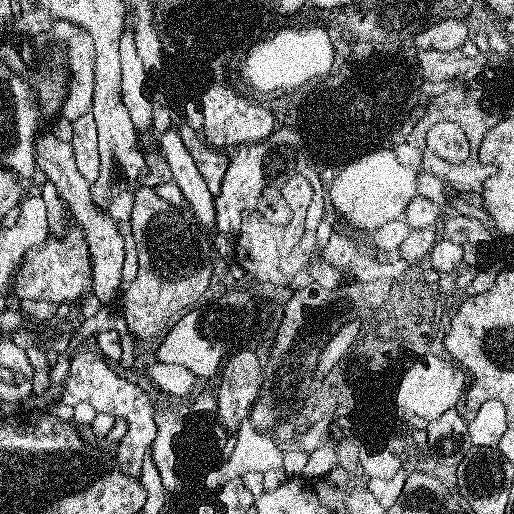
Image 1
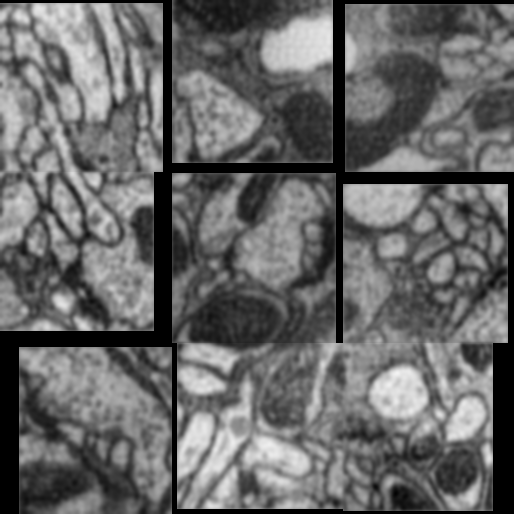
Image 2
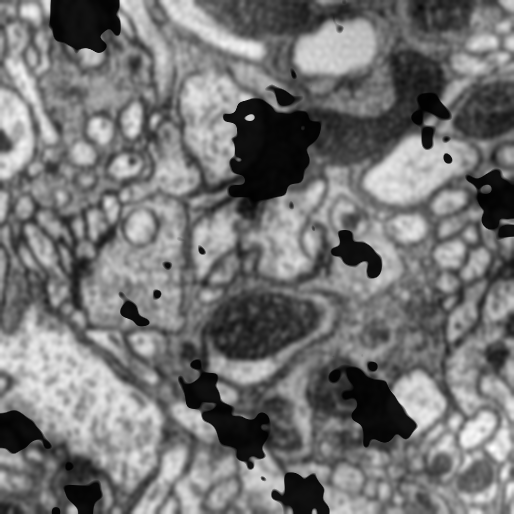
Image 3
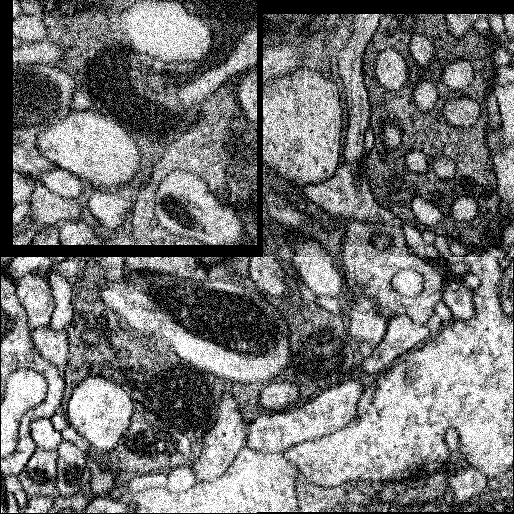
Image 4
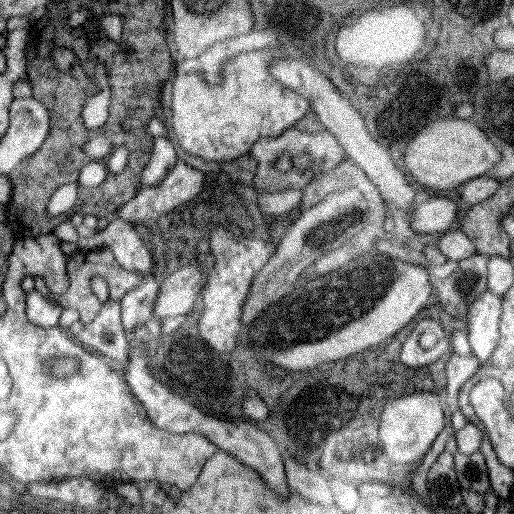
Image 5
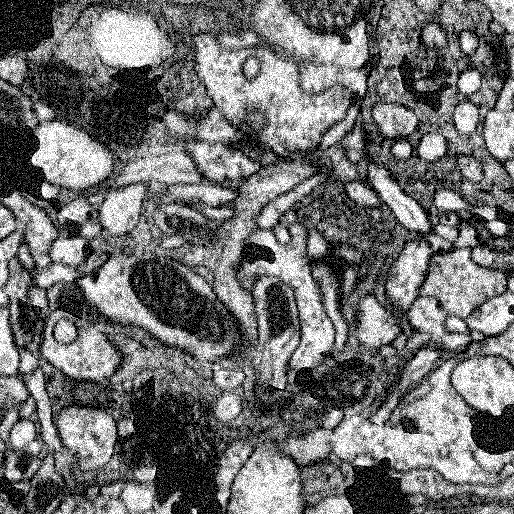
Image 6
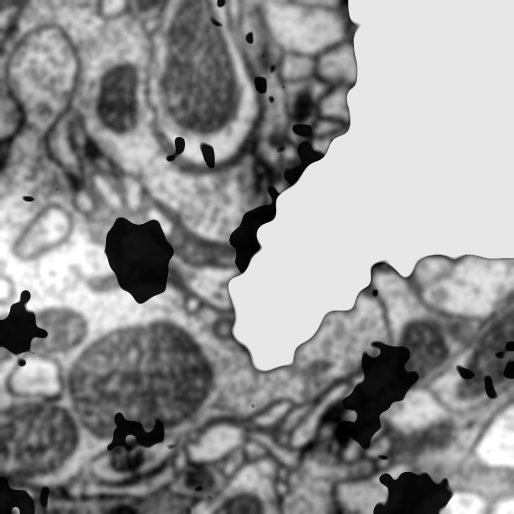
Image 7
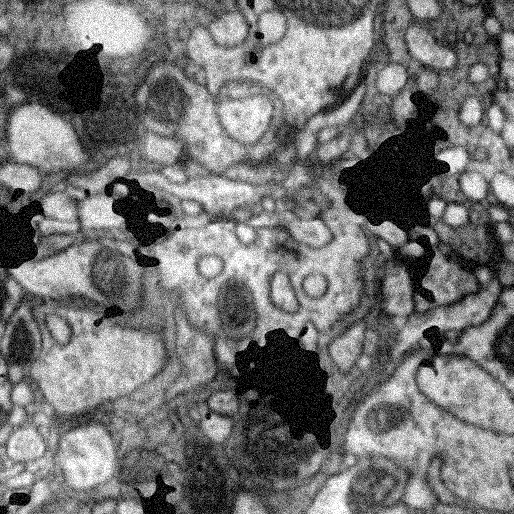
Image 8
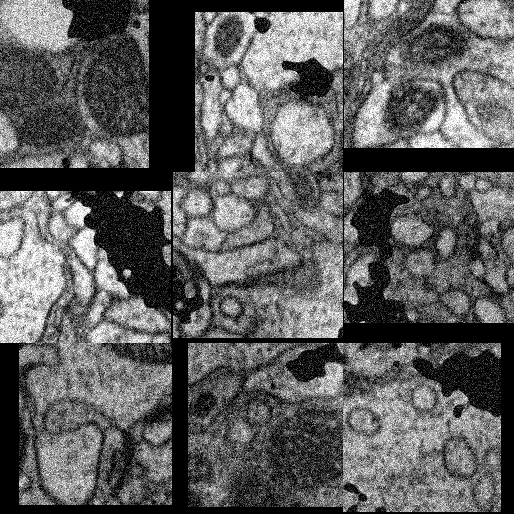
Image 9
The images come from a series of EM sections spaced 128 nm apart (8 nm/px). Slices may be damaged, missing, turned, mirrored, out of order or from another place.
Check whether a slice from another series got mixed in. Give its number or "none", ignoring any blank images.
7

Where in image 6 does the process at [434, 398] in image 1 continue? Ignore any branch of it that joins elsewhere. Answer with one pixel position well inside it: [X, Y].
[89, 433]

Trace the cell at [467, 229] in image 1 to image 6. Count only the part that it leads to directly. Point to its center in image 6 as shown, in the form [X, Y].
[3, 351]

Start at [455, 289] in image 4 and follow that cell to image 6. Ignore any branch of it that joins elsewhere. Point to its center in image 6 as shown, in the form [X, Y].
[496, 314]

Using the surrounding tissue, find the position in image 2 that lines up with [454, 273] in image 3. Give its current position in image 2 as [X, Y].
[448, 285]

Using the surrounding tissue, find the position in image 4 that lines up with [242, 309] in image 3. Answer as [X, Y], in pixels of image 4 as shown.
[269, 306]

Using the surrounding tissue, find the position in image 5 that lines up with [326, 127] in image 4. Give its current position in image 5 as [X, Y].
[193, 113]

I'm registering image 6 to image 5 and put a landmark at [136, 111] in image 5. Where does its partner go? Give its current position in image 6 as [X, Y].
[397, 118]

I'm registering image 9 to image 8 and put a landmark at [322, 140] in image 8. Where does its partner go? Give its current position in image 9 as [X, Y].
[148, 474]

